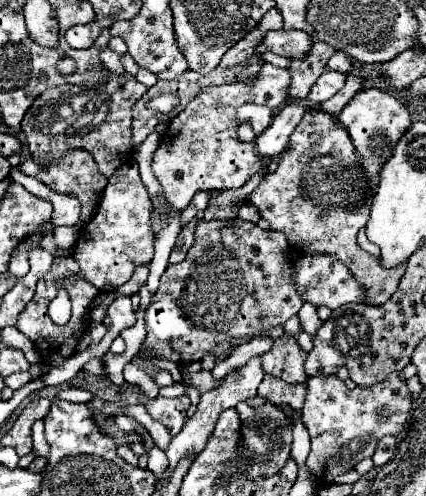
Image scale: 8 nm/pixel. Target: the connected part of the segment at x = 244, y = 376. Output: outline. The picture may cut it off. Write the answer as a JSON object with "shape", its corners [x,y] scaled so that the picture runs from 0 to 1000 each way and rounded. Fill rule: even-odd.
{"shape":[[[603,718],[603,722],[589,722],[575,738],[547,746],[542,754],[533,754],[533,758],[523,762],[519,782],[505,782],[505,790],[481,790],[481,794],[472,798],[472,810],[462,815],[458,835],[434,851],[430,867],[425,867],[425,871],[401,887],[397,907],[392,907],[392,923],[397,923],[401,935],[397,935],[392,952],[378,956],[373,964],[387,964],[387,960],[406,948],[406,940],[415,940],[415,927],[425,927],[430,919],[472,911],[472,903],[481,903],[491,879],[500,875],[500,863],[505,863],[505,851],[509,851],[514,835],[519,835],[523,827],[533,827],[533,823],[552,823],[552,819],[556,819],[561,810],[570,810],[570,806],[599,802],[599,798],[603,798],[603,778],[613,774],[617,758],[622,758],[622,750],[617,750],[617,742],[613,742],[613,722]]]}

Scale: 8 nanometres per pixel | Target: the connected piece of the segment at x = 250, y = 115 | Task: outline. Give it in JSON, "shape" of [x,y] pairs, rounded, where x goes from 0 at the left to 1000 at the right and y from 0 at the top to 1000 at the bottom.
{"shape":[[[570,210],[556,222],[556,250],[575,250],[585,246],[594,266],[608,274],[641,242],[641,226],[631,226],[631,218],[622,214],[599,214],[599,210]]]}

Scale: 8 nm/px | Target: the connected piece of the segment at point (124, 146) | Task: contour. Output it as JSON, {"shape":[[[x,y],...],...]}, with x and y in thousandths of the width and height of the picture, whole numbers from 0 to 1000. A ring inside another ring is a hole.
{"shape":[[[261,149],[251,169],[223,177],[153,169],[106,181],[49,246],[73,315],[101,331],[120,331],[143,323],[157,306],[190,298],[223,319],[237,351],[256,359],[275,339],[312,327],[308,218],[340,185],[345,177],[303,149]]]}

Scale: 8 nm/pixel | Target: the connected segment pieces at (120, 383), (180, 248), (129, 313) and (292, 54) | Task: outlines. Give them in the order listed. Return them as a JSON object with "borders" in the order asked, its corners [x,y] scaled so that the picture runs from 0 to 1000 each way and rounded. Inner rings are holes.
{"borders":[[[[293,706],[289,714],[251,710],[251,714],[242,718],[242,726],[246,726],[246,742],[256,746],[261,770],[289,790],[293,778],[298,778],[298,770],[293,770],[293,762],[289,762],[289,738],[293,738],[298,730],[308,730],[308,722],[298,722],[298,706]]],[[[448,446],[427,462],[415,478],[413,492],[399,512],[397,532],[423,530],[434,522],[437,510],[455,488],[458,452]]],[[[298,597],[275,601],[275,605],[256,617],[251,637],[261,641],[261,661],[256,661],[251,669],[284,673],[284,665],[308,661],[308,657],[317,653],[317,629],[312,629],[312,621],[308,621],[308,601],[298,601]]],[[[660,60],[660,65],[631,65],[617,81],[617,89],[603,93],[603,105],[646,105],[655,113],[674,117],[716,117],[735,93],[735,81],[721,65],[707,60]]]]}

